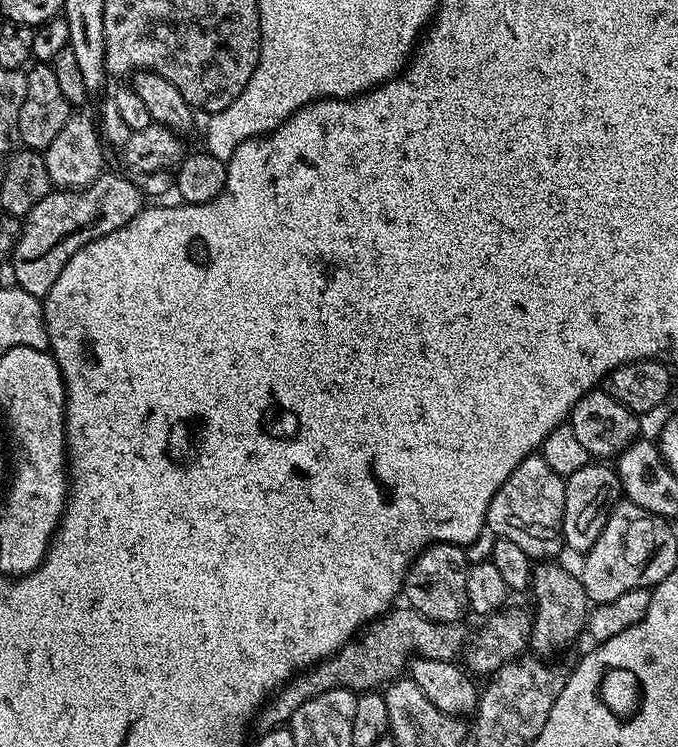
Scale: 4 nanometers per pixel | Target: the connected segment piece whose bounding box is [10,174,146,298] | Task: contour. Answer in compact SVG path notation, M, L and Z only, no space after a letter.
M101 174L92 184L79 190L49 191L48 196L23 217L20 237L10 257L15 287L37 298L47 296L74 253L126 226L145 204L139 183L132 181L131 184L124 176Z

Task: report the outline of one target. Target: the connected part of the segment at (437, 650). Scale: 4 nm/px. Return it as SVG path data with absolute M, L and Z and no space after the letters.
M407 606L393 607L383 616L377 616L375 620L365 624L333 656L297 672L287 684L271 693L270 699L258 712L261 729L287 725L298 706L310 702L310 698L318 698L318 694L326 694L326 690L346 688L359 694L379 689L397 679L403 673L400 671L403 668L405 671L413 658L455 661L456 655L459 652L461 655L466 648L462 625L460 622L443 624L431 620Z

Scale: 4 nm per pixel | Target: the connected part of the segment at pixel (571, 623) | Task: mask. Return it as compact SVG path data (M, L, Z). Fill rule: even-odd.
M540 562L533 567L531 595L536 595L536 613L530 616L530 644L537 653L556 652L564 648L576 635L585 631L590 601L584 581L575 571L567 572L560 562Z

